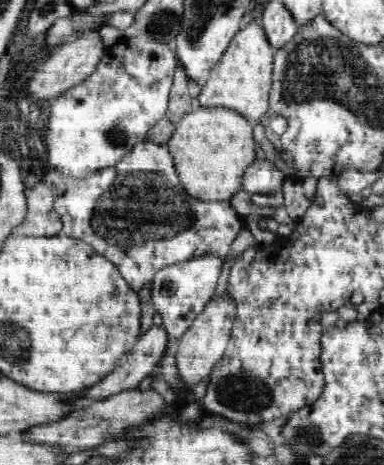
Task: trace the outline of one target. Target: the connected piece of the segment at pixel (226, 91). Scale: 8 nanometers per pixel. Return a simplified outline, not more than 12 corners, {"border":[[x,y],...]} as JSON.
{"border":[[249,17],[209,70],[196,106],[260,122],[275,49]]}

